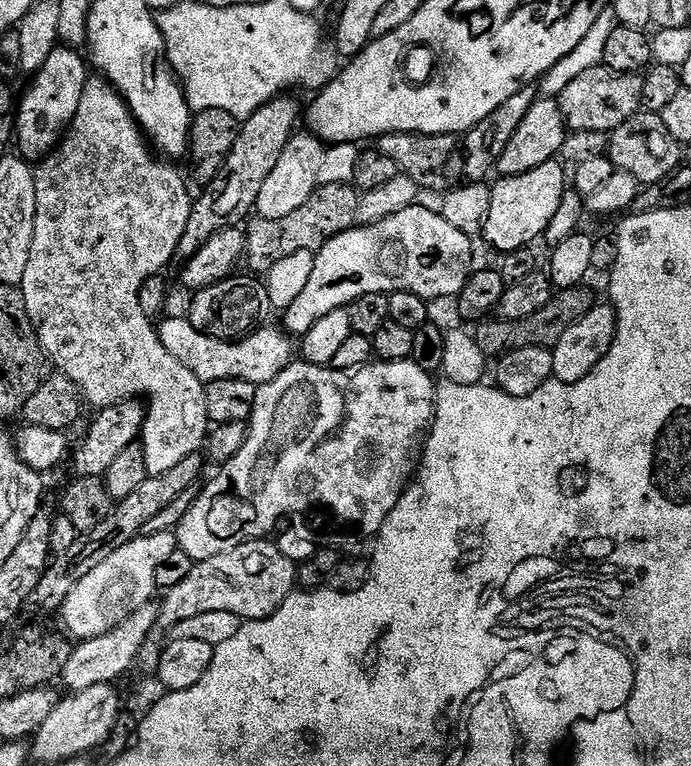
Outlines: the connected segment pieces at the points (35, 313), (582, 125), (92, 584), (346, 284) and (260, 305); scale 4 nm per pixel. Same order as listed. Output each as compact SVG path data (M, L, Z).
M89 78L78 112L63 139L35 169L34 238L30 242L26 274L18 285L51 367L53 364L59 375L70 378L80 389L81 397L93 404L93 409L149 396L142 431L149 476L166 474L182 458L200 452L210 431L205 381L186 370L162 346L153 317L147 316L138 303L142 282L165 271L163 268L171 262L172 255L179 253L186 222L190 222L194 196L188 193L189 181L185 177L184 181L172 164L175 163L161 158L150 147L144 129L133 118L124 97L107 80Z
M605 66L591 68L583 74L578 74L578 78L574 78L574 82L570 82L570 86L566 86L566 90L562 90L558 97L569 133L594 130L611 134L632 115L641 111L643 85L643 75L616 73Z
M172 532L141 534L135 540L126 542L122 550L114 550L114 554L110 554L102 566L90 570L90 574L86 574L86 578L74 586L74 594L66 598L62 617L64 628L69 632L67 635L77 641L98 638L126 622L126 618L130 618L142 606L153 603L155 596L152 595L158 592L158 565L177 550L176 537Z
M413 206L406 210L398 210L398 214L390 214L382 222L351 228L330 238L330 242L321 246L316 253L314 270L306 282L306 287L302 289L302 294L298 294L298 298L294 298L294 302L290 302L290 306L283 309L283 331L289 337L302 338L318 318L326 318L326 314L334 310L347 308L358 298L362 298L362 294L409 292L418 294L423 300L429 302L440 300L443 296L449 298L459 296L474 268L473 241L466 234L462 234L462 230L454 230L454 226L450 226L450 222L446 222L446 218L442 218L435 207L420 207Z
M233 274L227 280L220 280L214 286L206 286L195 293L191 298L192 305L186 312L188 319L202 334L219 340L237 341L245 336L251 336L257 328L265 323L268 312L273 311L272 303L268 297L267 283L258 281L251 275Z

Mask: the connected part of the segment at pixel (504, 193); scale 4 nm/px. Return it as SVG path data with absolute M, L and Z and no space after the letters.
M555 159L542 162L542 166L534 166L534 170L526 170L526 174L497 179L497 184L491 185L490 218L486 218L482 240L497 248L500 254L527 249L536 239L539 241L562 202L566 189L564 169L565 165Z

